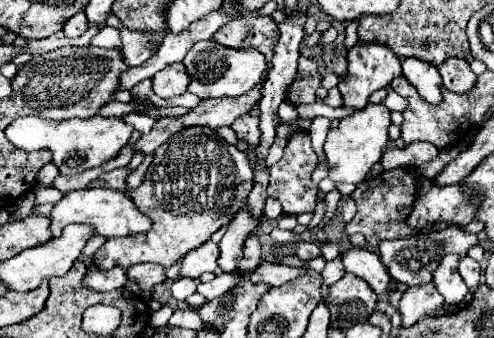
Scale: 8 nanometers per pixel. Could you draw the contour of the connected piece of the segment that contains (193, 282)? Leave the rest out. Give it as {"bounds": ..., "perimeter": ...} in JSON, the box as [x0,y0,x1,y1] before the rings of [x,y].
{"bounds":[172,278,198,300],"perimeter":[[[178,278],[172,284],[172,296],[176,300],[186,300],[190,294],[196,292],[196,286],[198,286],[198,280],[196,278]]]}

